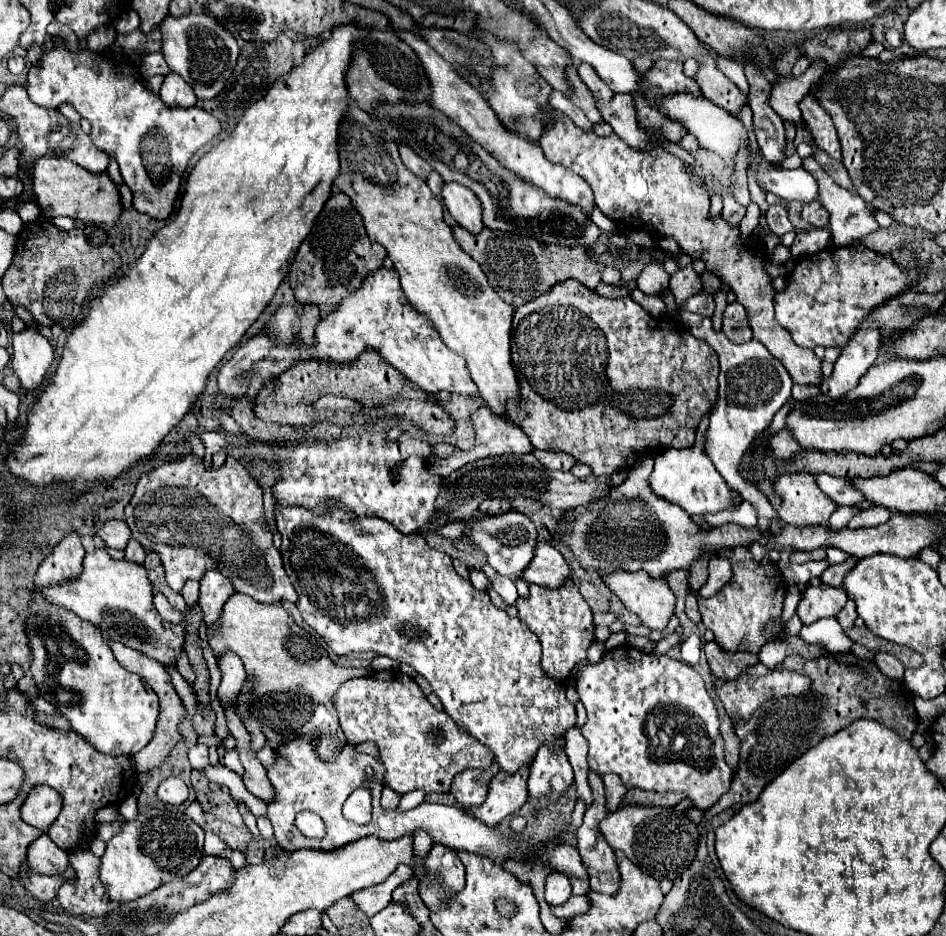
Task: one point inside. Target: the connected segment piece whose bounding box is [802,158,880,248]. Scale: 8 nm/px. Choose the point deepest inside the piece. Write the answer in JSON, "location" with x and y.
{"location":[850,219]}

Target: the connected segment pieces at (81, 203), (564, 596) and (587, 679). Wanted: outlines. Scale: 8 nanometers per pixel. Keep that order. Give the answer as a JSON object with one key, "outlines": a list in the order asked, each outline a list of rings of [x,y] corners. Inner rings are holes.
{"outlines":[[[[40,158],[34,162],[34,194],[42,210],[52,216],[68,216],[78,222],[114,226],[124,212],[118,186],[110,180],[108,172],[94,174],[82,166],[68,162],[68,158]]],[[[566,578],[556,590],[530,584],[530,596],[516,600],[518,618],[538,636],[542,644],[542,670],[546,676],[564,682],[572,668],[586,658],[586,650],[594,640],[594,622],[588,602],[582,598],[578,584]]],[[[620,646],[620,648],[614,648],[610,652],[606,652],[602,656],[602,660],[598,664],[588,664],[582,672],[580,672],[580,680],[578,680],[578,686],[576,686],[576,692],[580,694],[580,700],[586,708],[586,714],[588,714],[588,720],[586,724],[580,728],[582,736],[588,740],[588,764],[590,764],[590,770],[598,772],[598,774],[608,774],[608,772],[614,772],[622,778],[622,784],[626,788],[642,788],[642,790],[650,790],[650,792],[682,792],[686,794],[686,800],[692,802],[692,808],[698,808],[698,810],[706,810],[710,808],[722,794],[726,794],[730,790],[730,782],[732,782],[732,768],[726,764],[724,760],[724,740],[720,736],[720,718],[718,718],[718,712],[716,712],[716,706],[706,690],[706,684],[702,680],[702,676],[688,664],[680,662],[680,660],[672,660],[668,656],[652,656],[652,654],[646,654],[642,650],[636,650],[632,646]],[[646,722],[654,722],[654,730],[646,726]]]]}

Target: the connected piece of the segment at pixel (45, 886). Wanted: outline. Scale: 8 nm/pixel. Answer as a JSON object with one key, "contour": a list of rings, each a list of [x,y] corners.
{"contour":[[[72,868],[68,870],[68,876],[42,876],[42,874],[28,872],[26,892],[28,892],[34,900],[38,900],[38,902],[42,902],[42,904],[48,904],[48,902],[52,902],[52,900],[56,898],[58,888],[60,888],[64,882],[72,880],[74,876],[76,876],[76,874],[72,872]]]}

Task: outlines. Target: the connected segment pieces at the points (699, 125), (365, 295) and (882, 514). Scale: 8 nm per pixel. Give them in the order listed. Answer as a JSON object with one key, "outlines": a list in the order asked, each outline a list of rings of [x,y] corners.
{"outlines":[[[[674,94],[674,96],[662,98],[658,108],[662,108],[662,112],[666,112],[672,120],[682,122],[686,126],[686,130],[698,138],[700,146],[716,152],[726,162],[732,162],[738,152],[740,142],[746,142],[746,130],[744,130],[742,122],[736,116],[732,116],[730,112],[714,106],[706,98],[694,98],[692,94]]],[[[376,270],[368,280],[364,280],[354,296],[344,298],[336,312],[320,320],[316,328],[316,346],[310,350],[310,356],[328,358],[338,364],[352,364],[366,350],[380,354],[392,368],[402,372],[408,382],[416,384],[424,392],[436,394],[448,390],[450,394],[466,398],[478,396],[478,388],[470,380],[464,360],[452,354],[428,320],[424,320],[408,300],[404,300],[396,270]]],[[[868,508],[858,512],[852,520],[850,520],[850,528],[864,528],[864,526],[878,526],[880,522],[886,522],[890,518],[890,510],[888,508]]]]}

